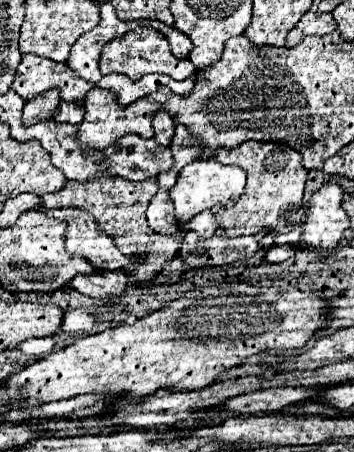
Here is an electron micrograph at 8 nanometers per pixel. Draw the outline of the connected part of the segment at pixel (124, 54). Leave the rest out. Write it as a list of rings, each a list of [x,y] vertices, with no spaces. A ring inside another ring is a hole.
[[[136,28],[134,32],[128,32],[124,38],[118,38],[110,46],[106,46],[100,56],[100,70],[102,74],[112,74],[112,72],[124,74],[130,80],[140,80],[144,74],[150,72],[166,74],[174,80],[186,80],[196,72],[190,60],[172,58],[172,52],[168,50],[168,42],[164,42],[164,38],[160,38],[160,34],[156,34],[154,28]]]

